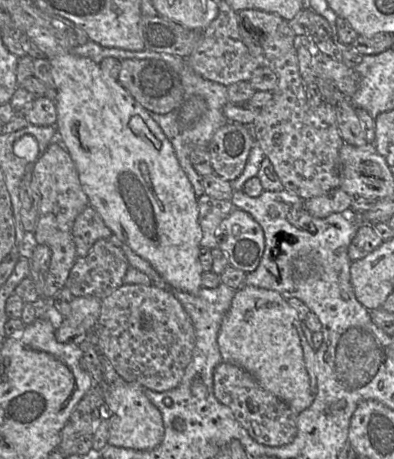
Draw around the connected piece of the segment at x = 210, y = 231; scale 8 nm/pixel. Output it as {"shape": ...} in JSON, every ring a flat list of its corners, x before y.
{"shape":[[207,194,197,198,199,224,202,231,201,247,217,248,216,229,236,208,231,201,215,199]]}

